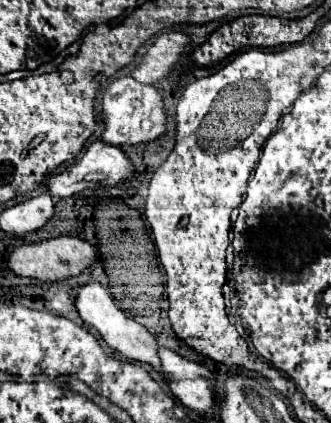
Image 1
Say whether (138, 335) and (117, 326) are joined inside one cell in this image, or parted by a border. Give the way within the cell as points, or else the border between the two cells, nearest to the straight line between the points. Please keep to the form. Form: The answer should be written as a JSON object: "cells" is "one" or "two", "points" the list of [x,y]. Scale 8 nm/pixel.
{"cells":"one","points":[[128,331]]}

